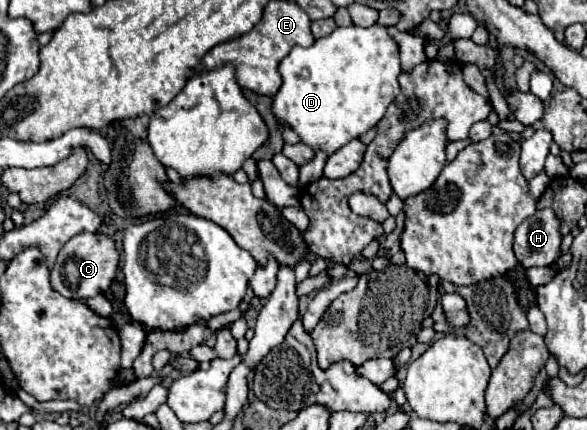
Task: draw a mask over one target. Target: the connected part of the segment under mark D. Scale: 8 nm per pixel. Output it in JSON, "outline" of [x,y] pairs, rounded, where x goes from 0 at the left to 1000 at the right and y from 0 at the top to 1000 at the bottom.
{"outline":[[[656,60],[571,65],[526,112],[503,107],[479,140],[475,172],[482,195],[465,223],[462,256],[475,288],[499,298],[537,349],[537,367],[509,405],[509,433],[516,437],[550,409],[550,386],[564,358],[652,274],[663,237],[680,219],[680,112]]]}

